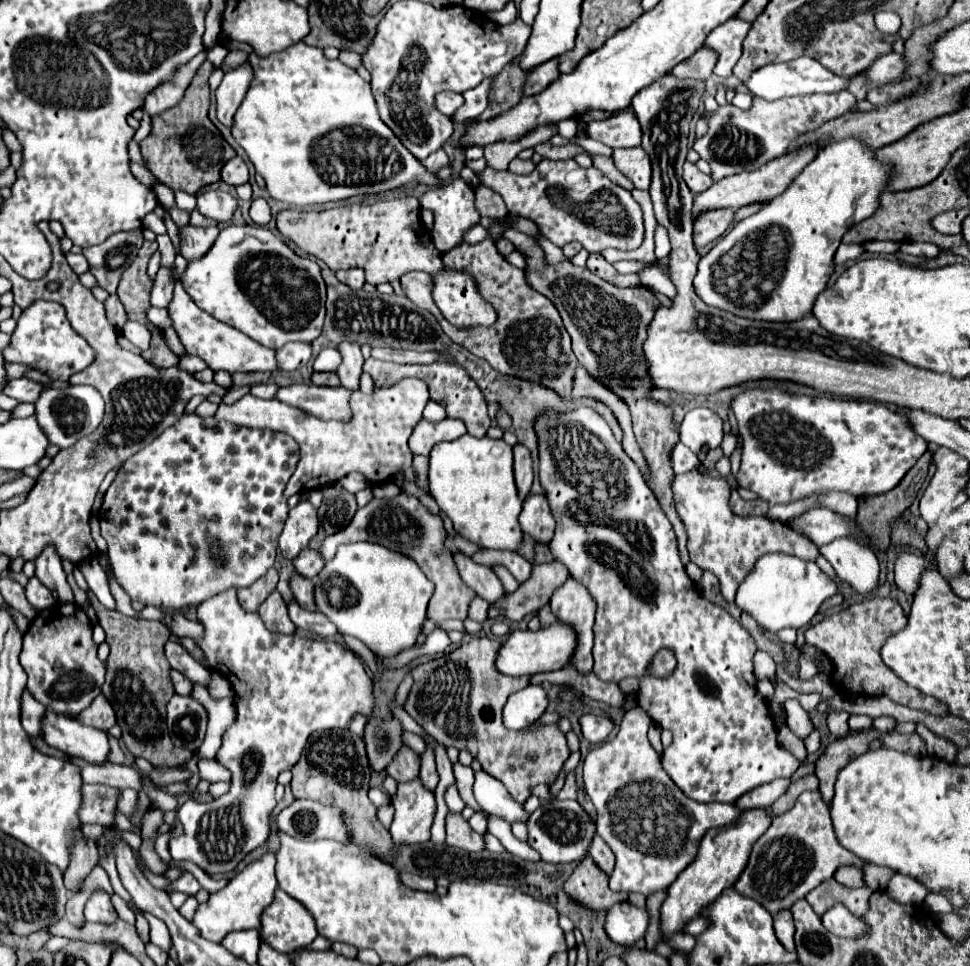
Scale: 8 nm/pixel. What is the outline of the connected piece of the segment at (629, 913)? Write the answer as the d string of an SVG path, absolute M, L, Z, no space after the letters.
M615 904L607 910L605 932L607 936L621 946L633 946L639 938L645 936L649 916L645 910L635 908L633 904Z

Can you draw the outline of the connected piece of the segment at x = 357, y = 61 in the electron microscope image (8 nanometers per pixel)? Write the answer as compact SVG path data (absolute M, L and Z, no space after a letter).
M342 50L338 59L345 65L354 69L362 65L361 56L351 50Z

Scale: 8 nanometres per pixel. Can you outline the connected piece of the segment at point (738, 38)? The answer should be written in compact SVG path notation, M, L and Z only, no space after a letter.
M731 18L725 24L717 26L707 36L705 44L717 52L717 64L713 68L713 72L717 76L723 76L723 78L731 76L731 70L741 56L741 44L743 44L749 28L751 28L749 22L739 20L739 18Z

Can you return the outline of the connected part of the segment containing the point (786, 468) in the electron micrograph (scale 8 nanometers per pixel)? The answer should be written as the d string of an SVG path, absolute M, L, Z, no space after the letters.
M747 390L741 392L733 402L731 402L733 414L739 422L739 432L743 438L743 454L741 454L741 470L737 474L737 480L741 484L741 488L747 488L751 492L755 492L761 500L767 500L769 504L777 504L777 502L795 502L801 498L809 498L813 494L827 494L827 492L847 492L853 496L875 496L875 494L885 494L889 490L893 490L903 476L909 472L909 468L921 458L921 454L927 450L927 442L915 434L909 426L907 420L889 410L883 404L877 402L857 402L857 400L839 400L839 398L827 398L827 396L789 396L787 392L781 390Z

